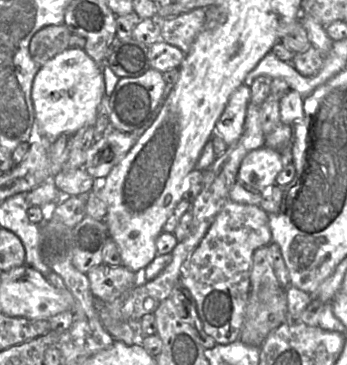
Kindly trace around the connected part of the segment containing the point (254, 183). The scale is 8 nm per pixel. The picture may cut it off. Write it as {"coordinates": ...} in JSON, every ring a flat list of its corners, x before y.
{"coordinates":[[262,146,243,159,230,190,230,199,241,204,260,206,263,192,276,183,284,162,279,152]]}

